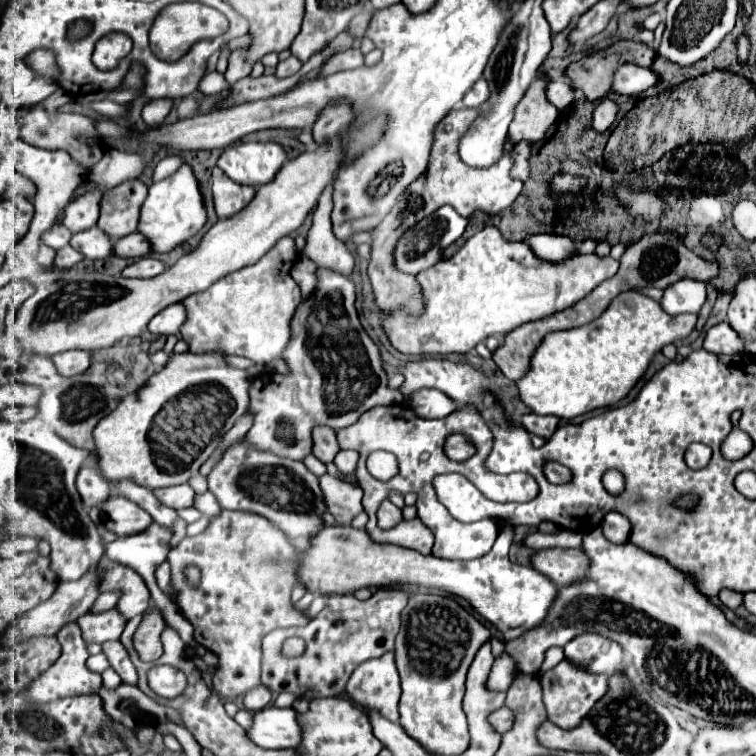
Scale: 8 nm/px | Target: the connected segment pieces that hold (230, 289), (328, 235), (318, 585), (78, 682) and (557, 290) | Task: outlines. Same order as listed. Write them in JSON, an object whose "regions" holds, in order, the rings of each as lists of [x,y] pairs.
{"regions":[[[[286,235],[258,263],[222,277],[210,289],[194,293],[194,297],[186,297],[184,305],[190,321],[180,335],[190,345],[190,351],[240,355],[260,365],[278,359],[290,339],[290,321],[302,303],[300,289],[290,277],[298,255],[294,239]]],[[[330,181],[326,185],[326,189],[322,191],[322,195],[316,203],[312,227],[310,227],[308,237],[306,237],[304,255],[310,257],[312,261],[316,261],[318,267],[330,269],[330,271],[340,273],[340,275],[350,279],[356,261],[354,261],[354,255],[350,253],[350,249],[346,247],[346,243],[342,243],[332,233],[332,221],[330,221],[332,191],[334,191],[332,185],[334,185],[334,181]]],[[[334,525],[326,527],[312,541],[306,555],[300,555],[300,583],[316,593],[346,593],[360,587],[388,587],[394,583],[416,583],[444,589],[468,599],[472,607],[496,625],[506,641],[510,641],[524,631],[542,625],[546,613],[558,597],[558,587],[546,575],[526,565],[510,565],[508,550],[514,537],[512,531],[514,526],[506,525],[492,551],[480,559],[448,561],[434,555],[420,555],[418,551],[400,545],[376,543],[364,529],[356,529],[352,525]]],[[[68,623],[64,625],[58,633],[56,639],[62,643],[62,655],[60,655],[60,671],[50,671],[48,675],[42,675],[40,679],[36,679],[28,691],[24,693],[26,699],[30,701],[54,701],[54,699],[62,699],[62,697],[74,697],[74,695],[94,695],[100,691],[102,687],[102,679],[98,673],[92,673],[86,669],[86,659],[88,659],[88,651],[84,647],[84,639],[82,639],[82,631],[76,623]]],[[[490,225],[470,237],[456,255],[452,255],[450,259],[442,259],[434,267],[416,275],[424,295],[422,315],[408,319],[402,313],[384,313],[384,329],[388,331],[392,345],[404,355],[468,353],[492,335],[506,335],[524,323],[550,317],[576,305],[602,281],[610,279],[616,271],[618,261],[614,261],[612,257],[598,257],[596,253],[576,253],[574,257],[562,261],[540,259],[526,241],[510,243],[496,227]]]]}

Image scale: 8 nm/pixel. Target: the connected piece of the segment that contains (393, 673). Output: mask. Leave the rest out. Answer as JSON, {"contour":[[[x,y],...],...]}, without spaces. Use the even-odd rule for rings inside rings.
{"contour":[[[392,653],[362,663],[352,673],[346,691],[352,697],[352,701],[356,701],[358,705],[376,709],[390,721],[400,719],[398,713],[400,679]]]}

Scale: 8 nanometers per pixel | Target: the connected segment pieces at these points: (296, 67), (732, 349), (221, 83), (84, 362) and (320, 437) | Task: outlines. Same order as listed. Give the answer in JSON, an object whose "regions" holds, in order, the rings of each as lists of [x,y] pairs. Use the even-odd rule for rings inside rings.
{"regions":[[[[290,55],[286,61],[280,61],[276,67],[275,75],[280,78],[288,77],[298,73],[302,67],[302,61],[294,55]],[[282,65],[282,67],[280,67]]],[[[722,321],[708,329],[704,339],[704,349],[718,355],[736,355],[744,351],[744,343],[738,337],[738,333],[734,333],[734,329],[726,321]]],[[[212,71],[208,73],[208,77],[202,79],[202,85],[200,85],[200,91],[206,93],[206,95],[212,95],[212,93],[226,93],[230,87],[226,85],[226,79],[224,79],[224,73],[220,71]]],[[[74,349],[74,351],[66,351],[66,353],[58,353],[52,357],[54,365],[58,365],[58,371],[64,377],[74,377],[84,373],[90,363],[92,363],[92,351],[82,351],[82,349]]],[[[314,429],[314,455],[322,463],[332,463],[338,451],[340,447],[332,429]]]]}

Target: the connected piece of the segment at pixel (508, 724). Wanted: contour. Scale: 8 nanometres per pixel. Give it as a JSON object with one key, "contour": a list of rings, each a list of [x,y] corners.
{"contour":[[[500,707],[490,715],[490,723],[498,733],[506,733],[514,727],[514,713],[508,707]]]}

